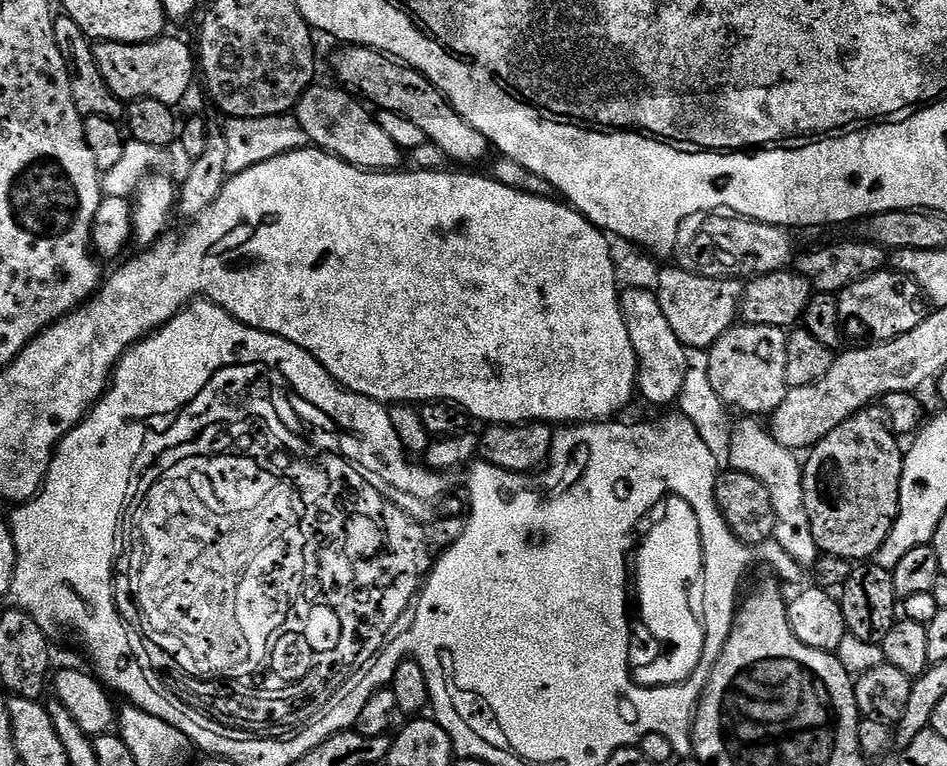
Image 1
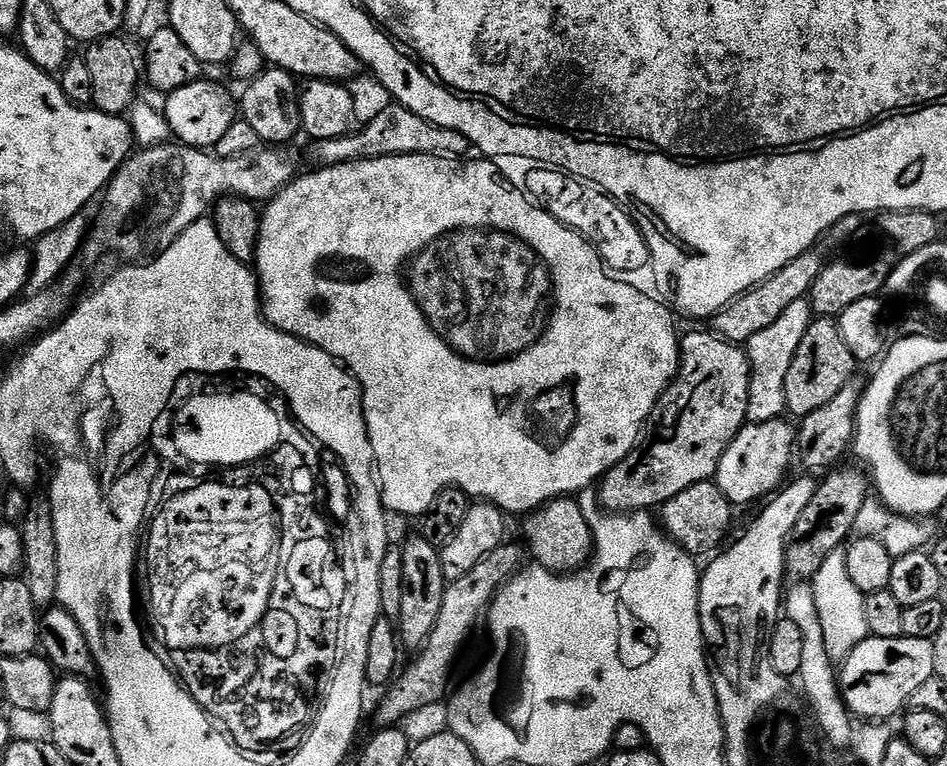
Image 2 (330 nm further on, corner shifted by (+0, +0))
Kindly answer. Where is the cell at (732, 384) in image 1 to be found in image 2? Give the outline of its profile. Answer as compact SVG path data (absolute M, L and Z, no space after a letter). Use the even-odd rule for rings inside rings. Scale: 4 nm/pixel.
M807 299L793 302L783 313L778 322L766 326L759 334L754 334L746 345L748 365L750 366L750 394L748 395L749 424L761 424L779 420L786 412L786 374L790 371L790 362L806 338L814 319L811 303Z

